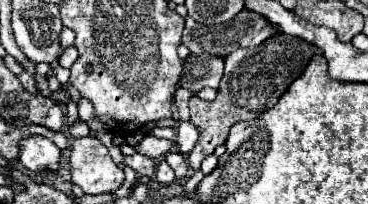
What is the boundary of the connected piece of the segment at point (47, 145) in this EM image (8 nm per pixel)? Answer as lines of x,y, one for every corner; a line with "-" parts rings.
40,134
26,136
18,144
16,162
30,172
40,172
42,168
50,168
56,172
58,160
60,160
60,148

